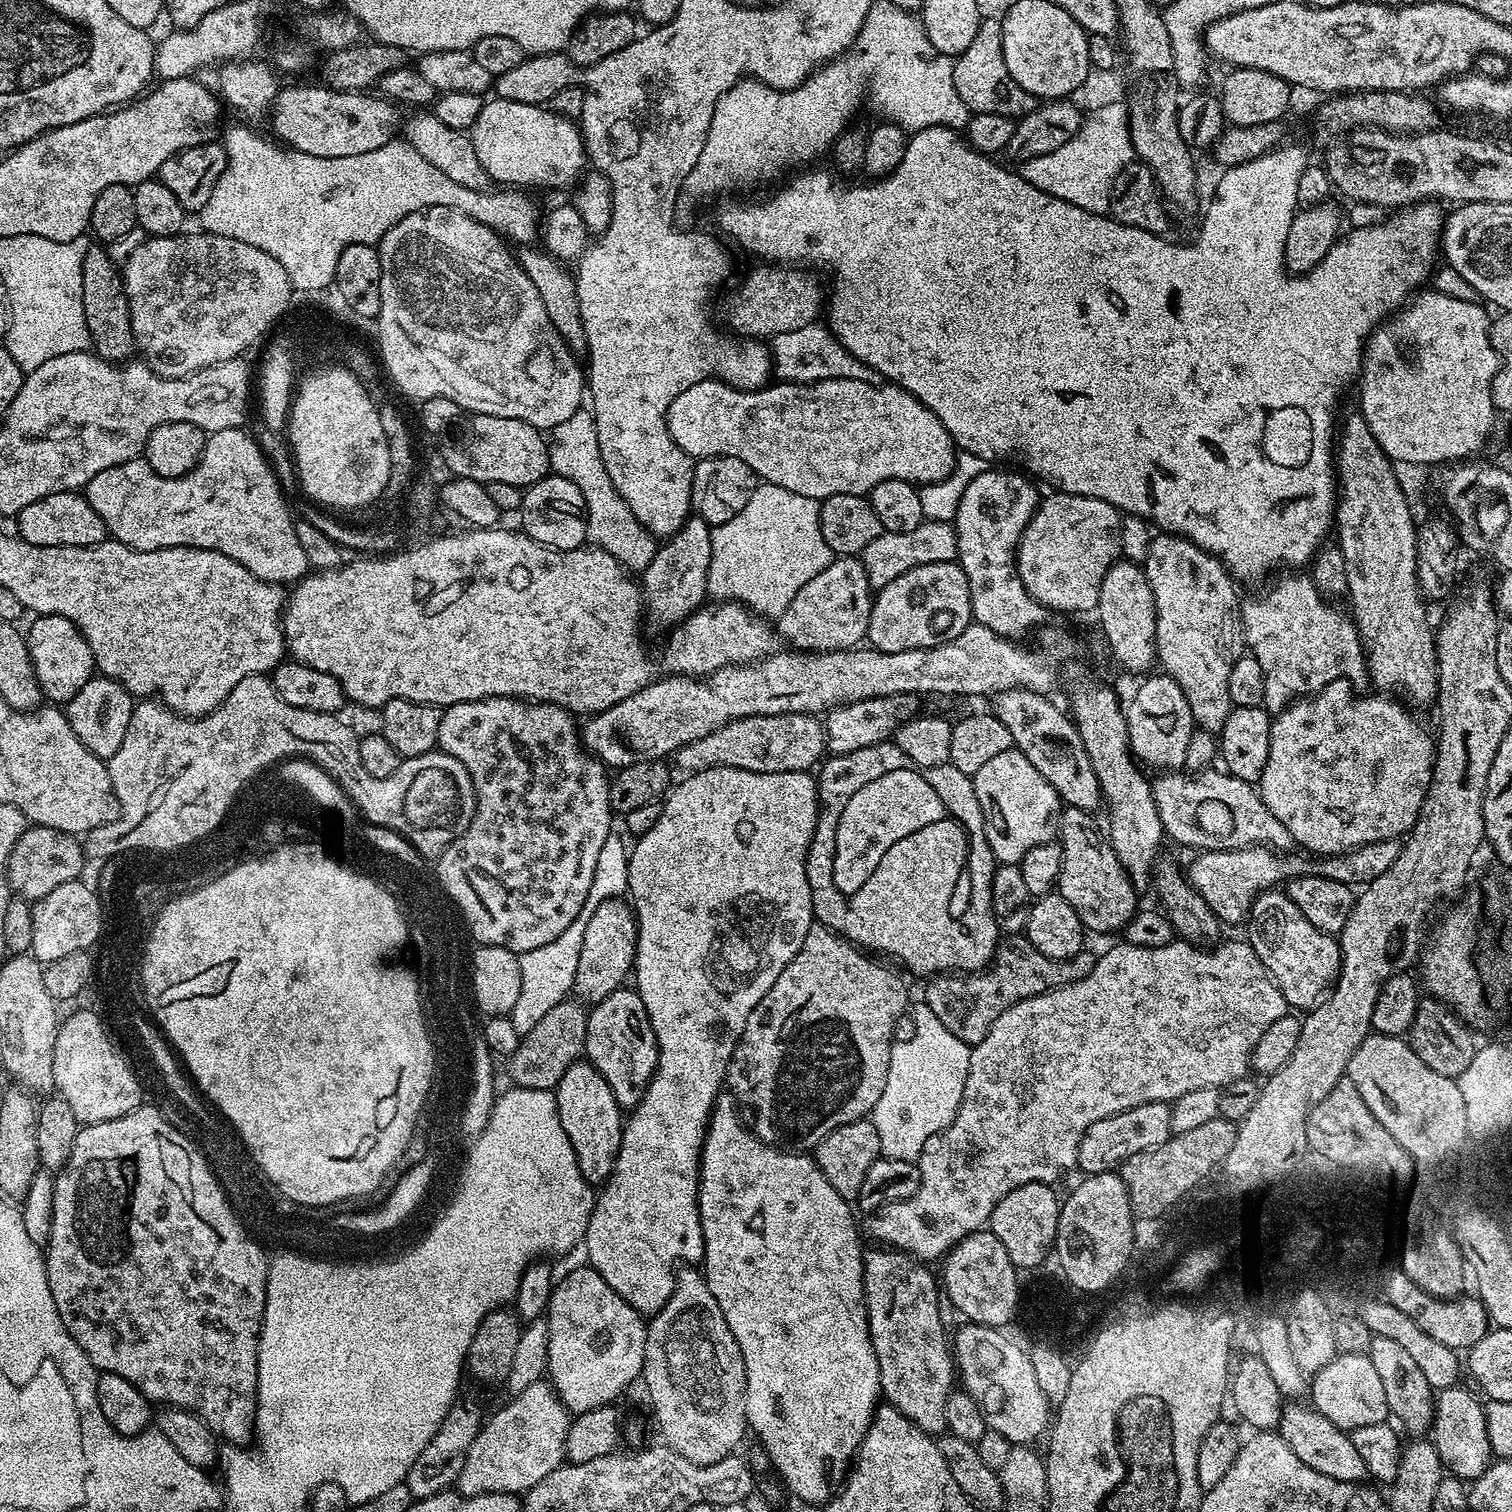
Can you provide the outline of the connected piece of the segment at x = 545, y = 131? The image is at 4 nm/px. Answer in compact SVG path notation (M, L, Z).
M489 99L472 124L470 135L478 162L500 186L564 188L579 178L584 164L586 168L584 138L579 127L548 106Z

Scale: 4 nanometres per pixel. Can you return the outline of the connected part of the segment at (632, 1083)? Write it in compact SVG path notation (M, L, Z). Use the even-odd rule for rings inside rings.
M631 987L614 990L597 1004L591 1005L586 1026L584 1056L606 1078L606 1086L614 1094L621 1109L631 1110L639 1104L656 1072L660 1047L654 1038L646 1006Z

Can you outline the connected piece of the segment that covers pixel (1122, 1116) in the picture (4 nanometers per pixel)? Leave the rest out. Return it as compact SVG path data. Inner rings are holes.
M1167 1103L1143 1104L1130 1110L1122 1110L1110 1118L1094 1122L1078 1142L1076 1168L1084 1174L1111 1172L1119 1169L1126 1158L1144 1152L1147 1148L1156 1148L1173 1135L1172 1110Z

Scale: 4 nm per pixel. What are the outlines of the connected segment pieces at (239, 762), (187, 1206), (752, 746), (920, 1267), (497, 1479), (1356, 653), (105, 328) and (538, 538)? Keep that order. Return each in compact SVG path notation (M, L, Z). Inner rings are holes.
M264 674L242 678L242 682L230 690L228 697L213 712L195 718L178 715L164 707L159 699L141 699L130 714L130 726L126 726L126 738L122 738L122 746L118 746L118 751L106 761L112 790L120 800L120 817L91 833L87 837L88 842L86 840L87 847L92 847L100 856L112 858L131 845L171 848L184 844L207 832L220 820L225 805L232 800L233 792L260 765L270 760L278 762L278 758L284 758L284 753L298 752L301 755L306 752L324 764L328 774L340 784L340 788L352 800L355 811L360 816L364 815L363 819L367 823L389 828L404 836L416 847L421 857L439 858L450 842L468 829L476 813L476 795L470 774L466 774L466 766L462 766L462 762L450 754L433 750L421 756L401 759L398 770L394 770L390 778L374 778L366 774L366 766L362 766L360 761L357 734L348 722L336 719L340 718L326 712L302 710L298 706L290 706L290 702L282 702L271 679Z
M141 1106L136 1108L130 1114L122 1118L114 1118L110 1122L98 1122L97 1124L83 1125L76 1133L74 1150L66 1162L64 1168L59 1169L56 1176L56 1185L54 1186L54 1222L50 1226L50 1238L46 1247L43 1249L44 1265L46 1266L46 1278L50 1282L50 1294L54 1298L54 1306L66 1326L66 1330L82 1346L86 1358L100 1372L109 1372L118 1374L126 1378L149 1402L156 1406L171 1406L174 1408L187 1408L189 1412L195 1412L210 1426L210 1430L215 1432L221 1441L227 1442L232 1446L244 1446L253 1439L256 1430L256 1391L258 1390L258 1350L260 1349L260 1328L264 1324L264 1307L266 1306L266 1282L268 1281L268 1266L270 1263L269 1253L264 1253L261 1241L255 1239L250 1234L240 1232L240 1224L232 1220L232 1212L228 1212L228 1204L224 1204L224 1196L220 1196L220 1188L212 1184L212 1174L208 1176L208 1161L201 1149L197 1147L188 1136L184 1135L165 1118L159 1107Z
M783 712L732 720L726 726L714 730L714 734L706 734L706 738L698 738L698 742L690 742L679 748L674 754L674 761L684 774L718 766L734 766L751 772L774 774L809 771L813 767L811 764L815 765L825 752L824 725L815 715Z
M869 1247L864 1254L864 1304L868 1307L868 1329L874 1354L878 1358L883 1399L902 1410L902 1414L906 1414L906 1418L910 1418L910 1422L914 1422L924 1432L940 1434L946 1428L946 1398L954 1390L954 1357L949 1333L944 1333L944 1320L940 1317L942 1296L938 1291L938 1280L932 1277L928 1268L931 1267L927 1263L896 1248Z
M547 1379L535 1380L522 1394L512 1396L509 1404L504 1404L492 1417L485 1419L480 1426L480 1432L470 1442L470 1454L466 1454L466 1462L462 1466L462 1474L458 1474L455 1487L463 1496L477 1496L491 1492L511 1492L523 1494L533 1488L546 1474L550 1474L565 1463L566 1438L570 1413L564 1403L556 1397L551 1383Z
M1284 575L1288 576L1282 577L1273 588L1266 589L1253 600L1245 599L1242 604L1244 642L1247 651L1258 658L1258 663L1266 674L1263 707L1272 714L1287 708L1293 700L1321 692L1331 680L1350 677L1351 683L1356 686L1368 680L1368 661L1364 655L1364 646L1360 642L1356 623L1351 620L1349 613L1339 612L1335 603L1325 599L1316 588L1311 575Z
M89 246L86 258L82 258L82 310L86 314L86 326L90 330L92 348L101 360L124 362L136 348L136 340L132 336L132 323L130 322L130 306L124 293L124 277L118 264L112 261L112 256L104 246Z
M555 474L543 476L538 482L523 489L518 518L519 527L534 542L547 548L556 548L559 552L569 552L581 547L588 534L582 490L578 490L578 486L570 482L570 478Z

